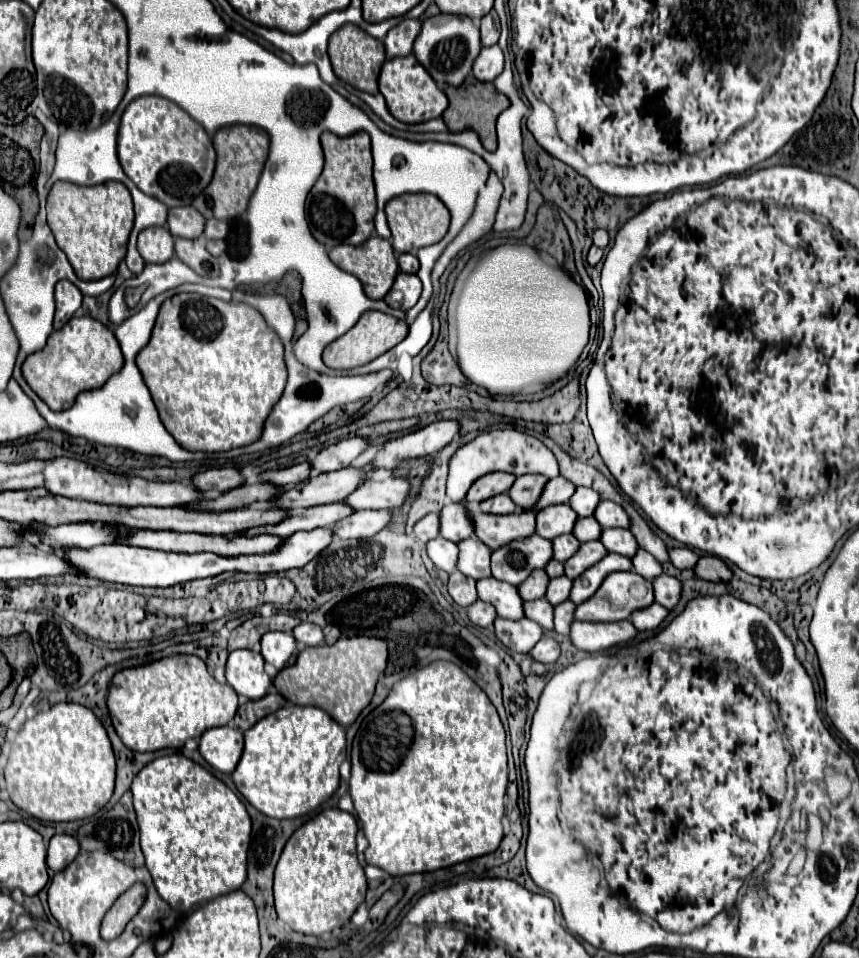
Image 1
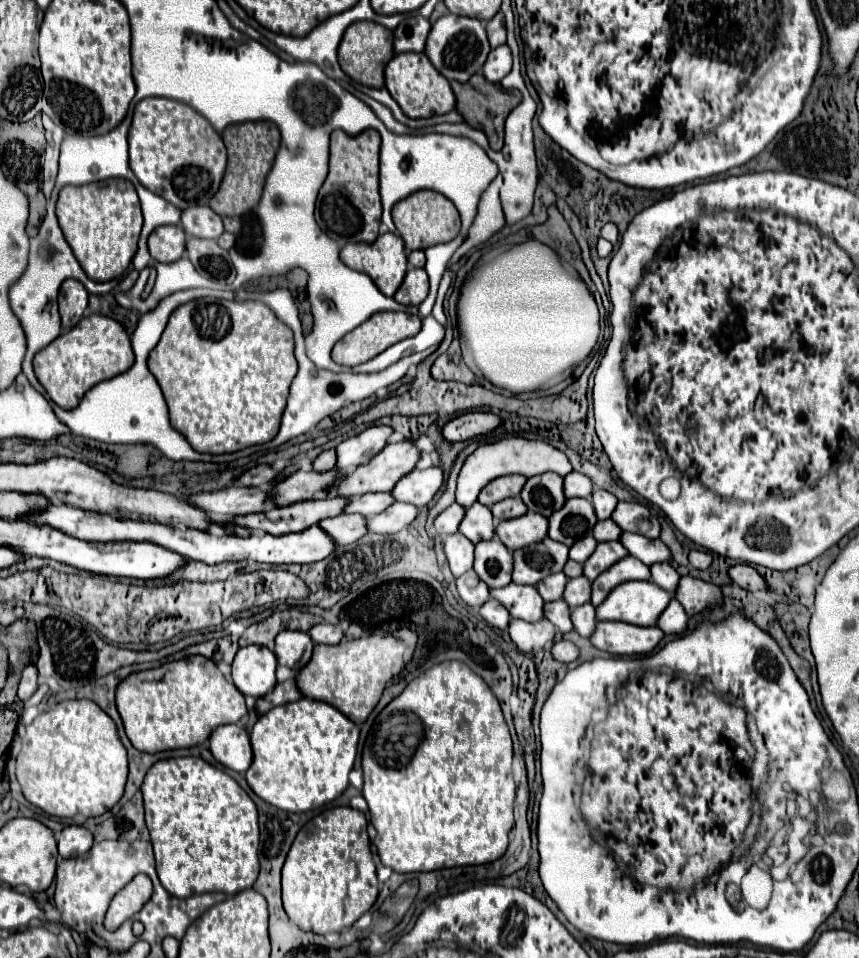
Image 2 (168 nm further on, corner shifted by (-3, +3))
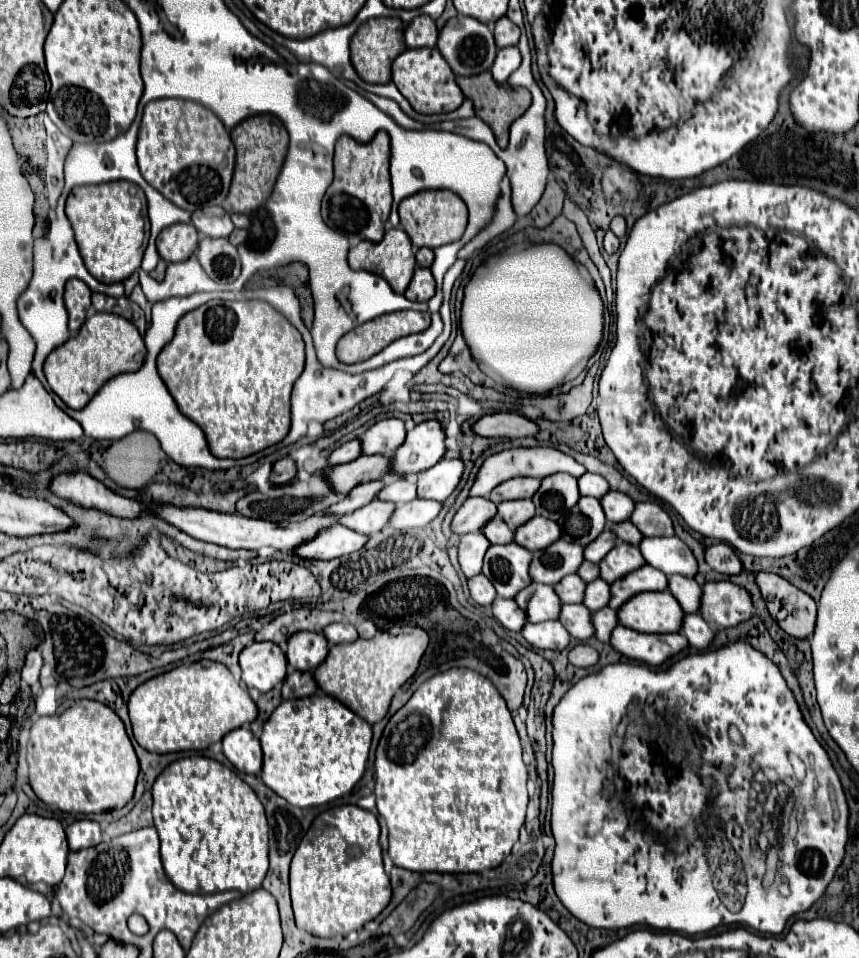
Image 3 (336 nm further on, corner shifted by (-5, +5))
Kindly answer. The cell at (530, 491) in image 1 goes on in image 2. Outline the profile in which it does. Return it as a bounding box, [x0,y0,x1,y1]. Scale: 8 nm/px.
[521,472,567,518]

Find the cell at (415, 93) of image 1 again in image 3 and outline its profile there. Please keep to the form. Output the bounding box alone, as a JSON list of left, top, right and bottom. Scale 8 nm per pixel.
[393,48,465,114]

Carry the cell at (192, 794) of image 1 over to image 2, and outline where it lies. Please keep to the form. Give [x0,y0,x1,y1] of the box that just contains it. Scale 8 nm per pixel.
[141,758,259,898]

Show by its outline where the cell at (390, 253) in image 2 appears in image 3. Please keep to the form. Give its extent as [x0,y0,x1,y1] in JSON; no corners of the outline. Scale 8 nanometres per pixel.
[349,228,415,294]

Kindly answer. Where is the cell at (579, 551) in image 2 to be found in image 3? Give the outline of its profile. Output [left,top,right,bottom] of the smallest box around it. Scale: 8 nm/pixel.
[583,526,617,562]

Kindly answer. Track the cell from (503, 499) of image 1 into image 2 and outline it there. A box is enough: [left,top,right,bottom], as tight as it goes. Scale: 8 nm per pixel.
[491,496,527,522]

